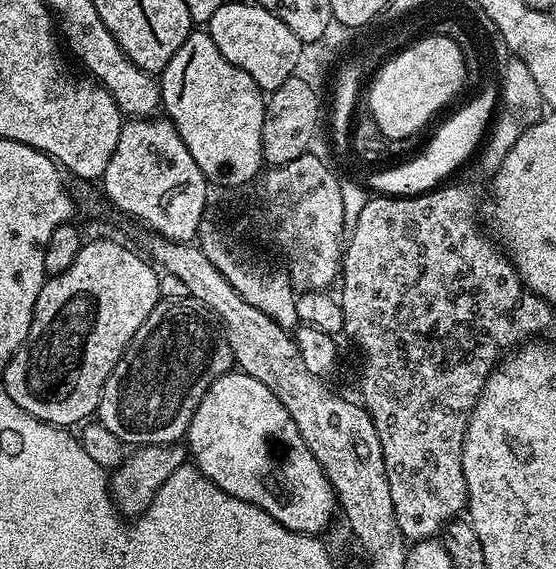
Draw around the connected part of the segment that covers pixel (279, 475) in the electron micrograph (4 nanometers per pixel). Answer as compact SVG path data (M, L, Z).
M231 369L215 381L208 393L204 393L200 405L196 405L184 443L193 466L204 473L208 481L224 489L224 493L264 509L273 519L280 521L280 525L296 533L321 536L330 518L336 515L334 490L324 469L320 469L320 461L316 461L312 449L304 445L304 437L300 437L300 429L296 429L296 421L288 417L288 409L284 409L284 405L276 401L276 396L256 381L256 377Z

